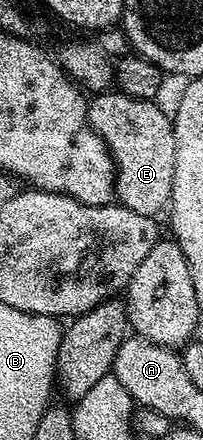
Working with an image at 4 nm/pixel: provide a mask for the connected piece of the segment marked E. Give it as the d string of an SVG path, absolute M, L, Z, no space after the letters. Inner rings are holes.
M98 92L89 99L86 121L106 141L106 149L114 157L114 193L117 201L140 216L154 218L170 204L172 184L176 176L176 136L174 123L169 113L158 107L159 103L144 98L133 98L121 92Z

